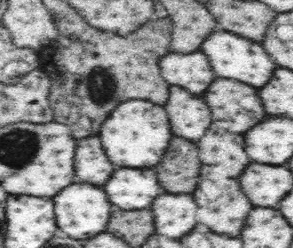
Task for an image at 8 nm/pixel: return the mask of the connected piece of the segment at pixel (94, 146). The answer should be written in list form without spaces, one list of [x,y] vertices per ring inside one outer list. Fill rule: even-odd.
[[[91,136],[77,144],[79,144],[75,148],[75,152],[77,152],[75,154],[75,174],[79,178],[77,182],[103,186],[111,178],[115,166],[105,156],[101,140],[97,136]]]

